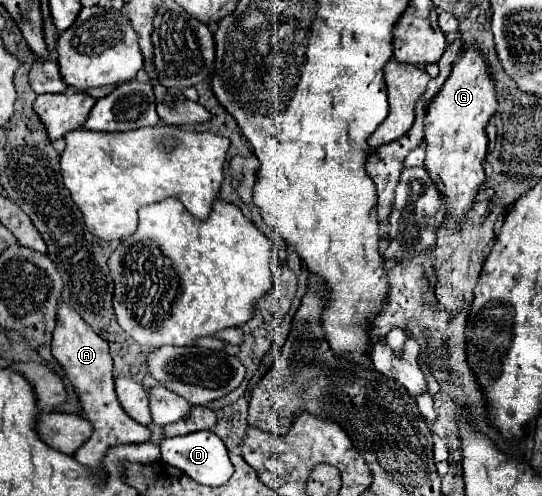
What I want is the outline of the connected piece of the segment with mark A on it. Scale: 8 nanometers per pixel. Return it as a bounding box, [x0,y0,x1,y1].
[53,302,151,479]

